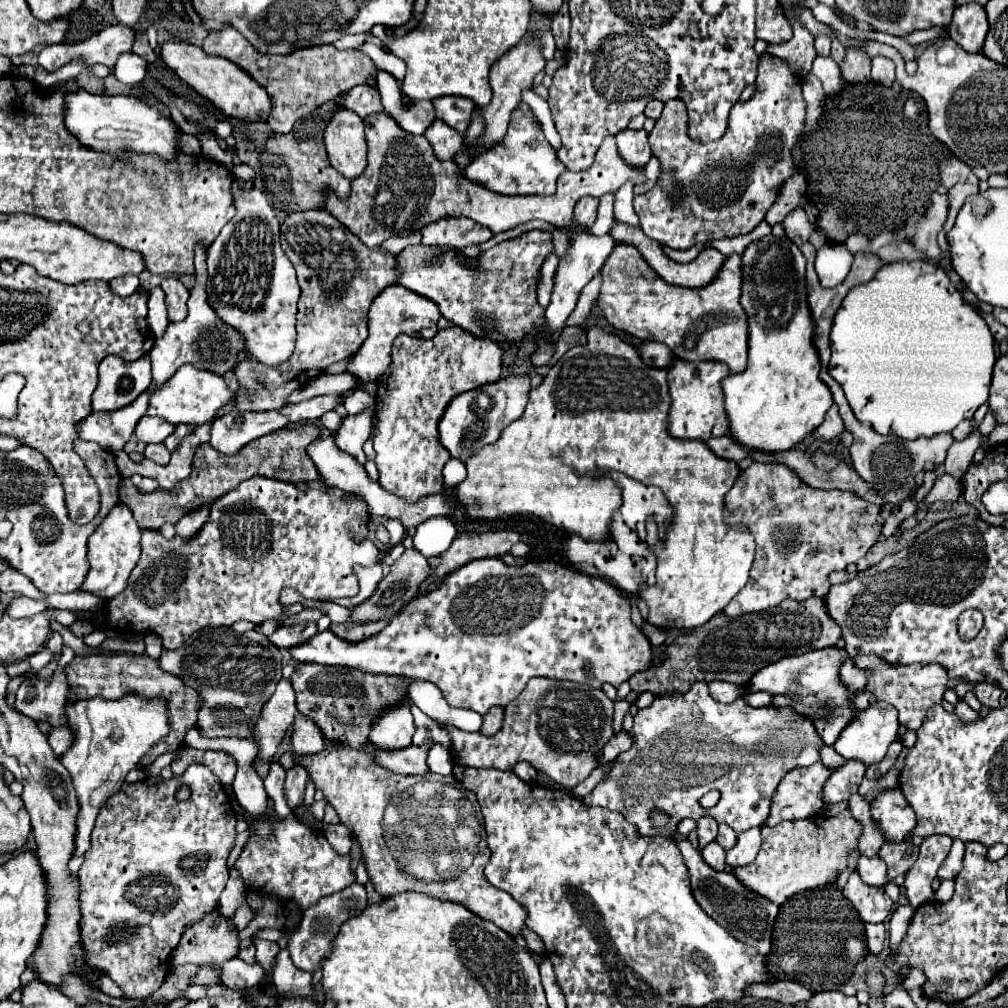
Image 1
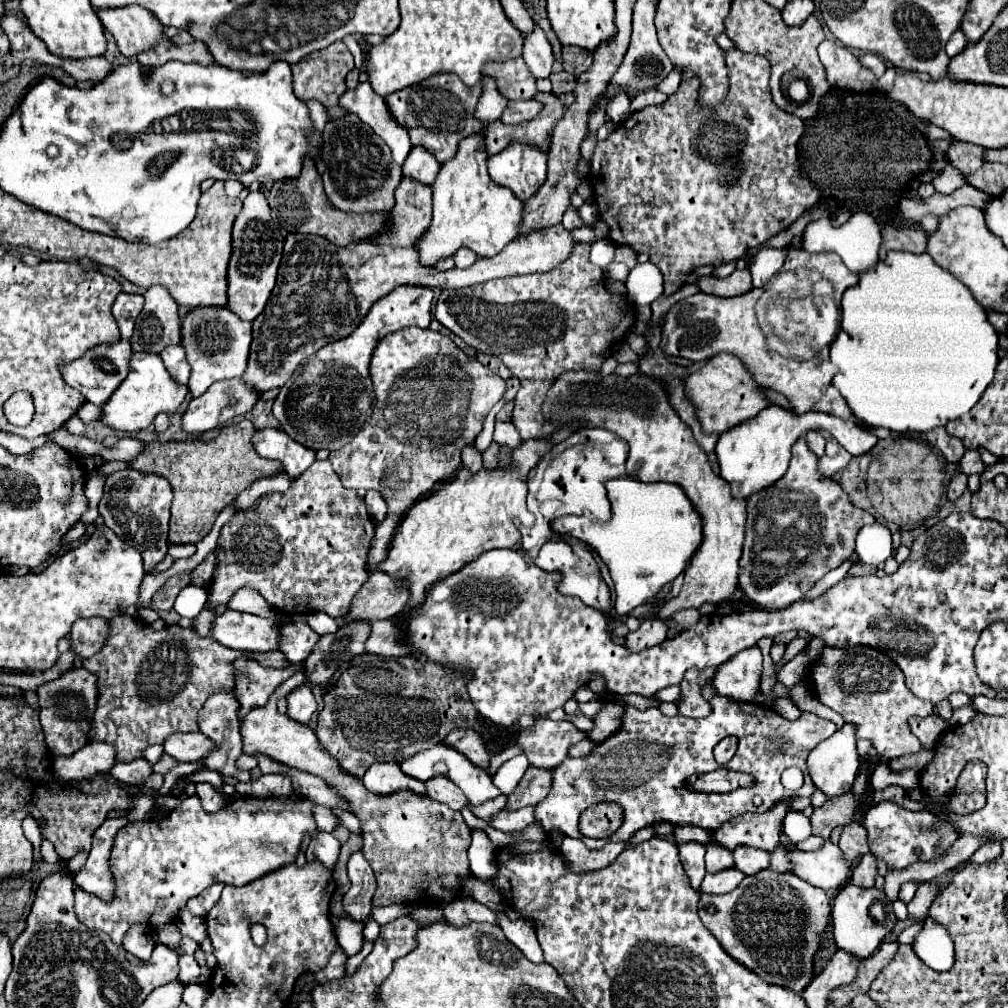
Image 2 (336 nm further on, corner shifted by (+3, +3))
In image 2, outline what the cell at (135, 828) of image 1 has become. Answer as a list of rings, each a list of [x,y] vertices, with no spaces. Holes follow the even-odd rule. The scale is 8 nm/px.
[[[292,791],[290,797],[278,797],[278,799],[240,797],[216,813],[206,813],[196,795],[186,797],[172,811],[172,815],[164,817],[162,821],[158,823],[134,821],[118,831],[112,847],[112,873],[116,881],[116,895],[112,901],[106,903],[96,895],[76,889],[76,915],[80,923],[84,923],[88,929],[108,933],[116,945],[122,945],[122,937],[134,923],[142,925],[152,923],[152,927],[174,923],[178,917],[178,909],[184,907],[188,899],[202,893],[212,883],[242,887],[266,873],[286,867],[288,863],[294,863],[298,853],[302,851],[304,837],[310,835],[310,839],[314,839],[318,833],[312,807],[314,803],[308,797],[300,795],[298,791]]]

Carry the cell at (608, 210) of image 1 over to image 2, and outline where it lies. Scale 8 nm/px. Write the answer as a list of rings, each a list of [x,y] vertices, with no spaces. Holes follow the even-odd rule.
[[[460,249],[456,255],[454,255],[454,263],[456,263],[456,267],[460,267],[460,269],[466,269],[466,267],[470,267],[472,263],[476,263],[476,259],[478,259],[478,255],[474,253],[474,251],[470,251],[470,249]]]

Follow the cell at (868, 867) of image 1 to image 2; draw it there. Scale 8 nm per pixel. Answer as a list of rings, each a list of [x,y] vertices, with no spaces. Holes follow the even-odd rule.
[[[826,841],[816,851],[798,851],[790,847],[786,847],[786,851],[790,859],[790,871],[814,887],[834,891],[848,881],[850,869],[842,851],[832,841]]]

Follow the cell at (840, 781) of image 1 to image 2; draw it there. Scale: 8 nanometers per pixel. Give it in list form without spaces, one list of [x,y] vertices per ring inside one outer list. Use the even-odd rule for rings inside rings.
[[[788,801],[776,803],[766,813],[748,813],[740,819],[732,819],[722,823],[716,831],[716,839],[712,843],[734,851],[736,847],[756,847],[772,851],[780,841],[782,821],[788,811]]]

